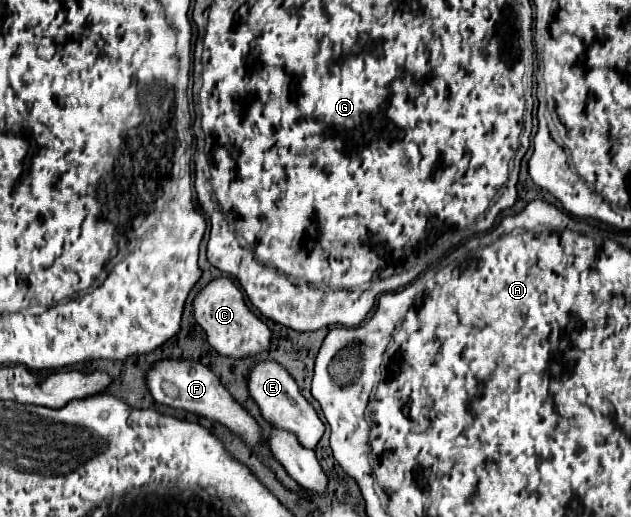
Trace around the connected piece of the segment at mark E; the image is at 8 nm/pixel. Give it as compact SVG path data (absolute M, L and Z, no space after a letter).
M261 360L261 362L253 364L247 374L247 390L249 390L249 396L257 402L263 418L269 418L269 422L273 422L275 426L297 434L297 438L303 446L307 446L307 448L317 446L317 442L321 440L321 436L325 432L325 426L319 420L313 406L299 392L299 386L293 380L293 376L279 362Z

